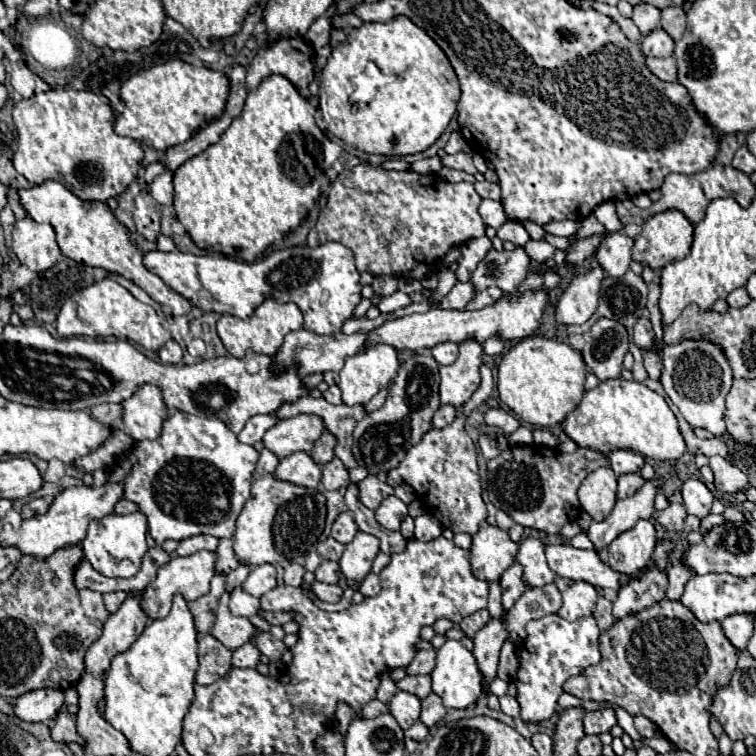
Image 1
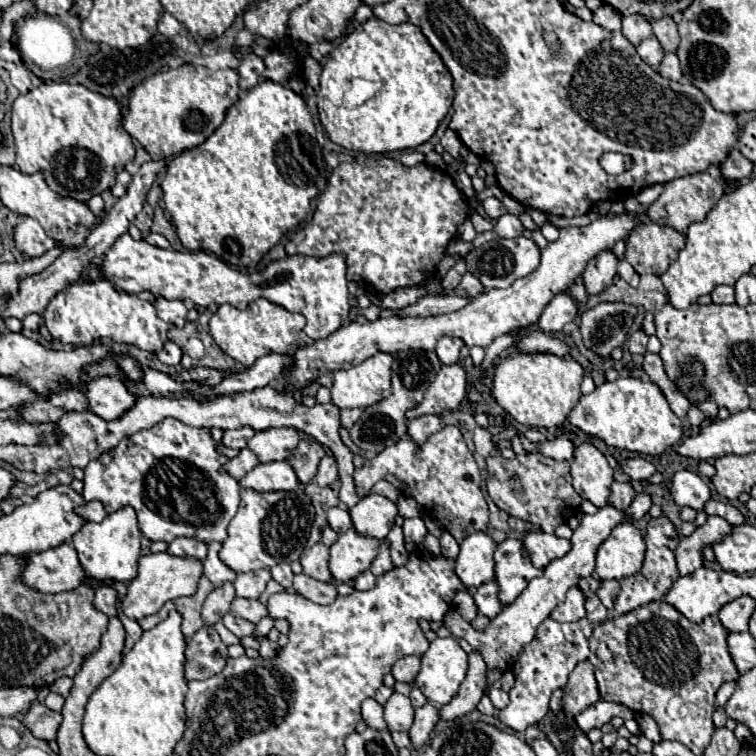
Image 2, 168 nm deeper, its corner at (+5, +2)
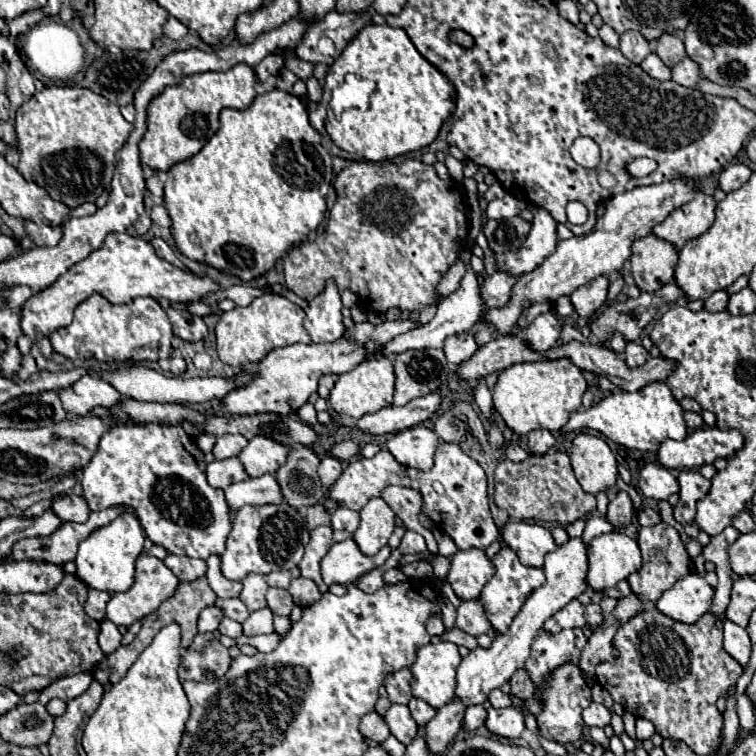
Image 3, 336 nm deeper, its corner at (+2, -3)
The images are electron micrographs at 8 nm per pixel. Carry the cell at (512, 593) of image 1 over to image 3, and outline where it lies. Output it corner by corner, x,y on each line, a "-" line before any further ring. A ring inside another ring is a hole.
473,599
473,601
463,601
459,607
457,607
457,627
473,637
479,637
487,631
491,631
491,625
485,617
485,611
483,611
483,605

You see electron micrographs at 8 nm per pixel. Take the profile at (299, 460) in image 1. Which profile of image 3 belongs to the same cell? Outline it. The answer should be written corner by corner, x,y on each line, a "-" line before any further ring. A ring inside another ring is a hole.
271,473
229,485
225,489
225,497
229,511
239,511
243,505
259,507
259,505
279,505
283,501
277,479

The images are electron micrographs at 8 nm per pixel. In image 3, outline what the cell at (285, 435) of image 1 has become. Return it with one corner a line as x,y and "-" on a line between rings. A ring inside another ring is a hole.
253,437
247,447
239,453
239,461
249,477
261,477
275,473
287,457
289,449
267,437

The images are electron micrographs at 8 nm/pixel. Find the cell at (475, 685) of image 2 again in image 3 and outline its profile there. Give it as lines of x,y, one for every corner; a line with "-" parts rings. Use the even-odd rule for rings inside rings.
451,701
437,709
437,715
425,725
425,743
429,753
441,755
447,749
447,745
455,739
461,729
463,713
465,709
461,709
457,701

